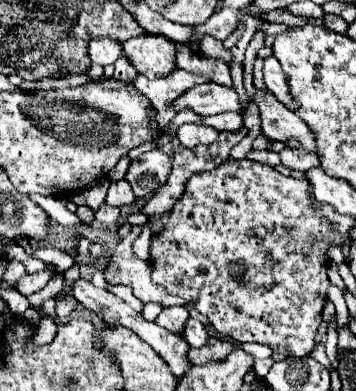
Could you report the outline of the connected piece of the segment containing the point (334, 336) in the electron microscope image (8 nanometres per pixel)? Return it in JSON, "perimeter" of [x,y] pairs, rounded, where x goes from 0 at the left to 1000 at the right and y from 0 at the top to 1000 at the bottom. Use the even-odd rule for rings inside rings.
{"perimeter":[[[944,806],[919,834],[919,870],[913,877],[916,905],[941,946],[952,934],[952,908],[947,900],[949,849],[944,831]]]}

